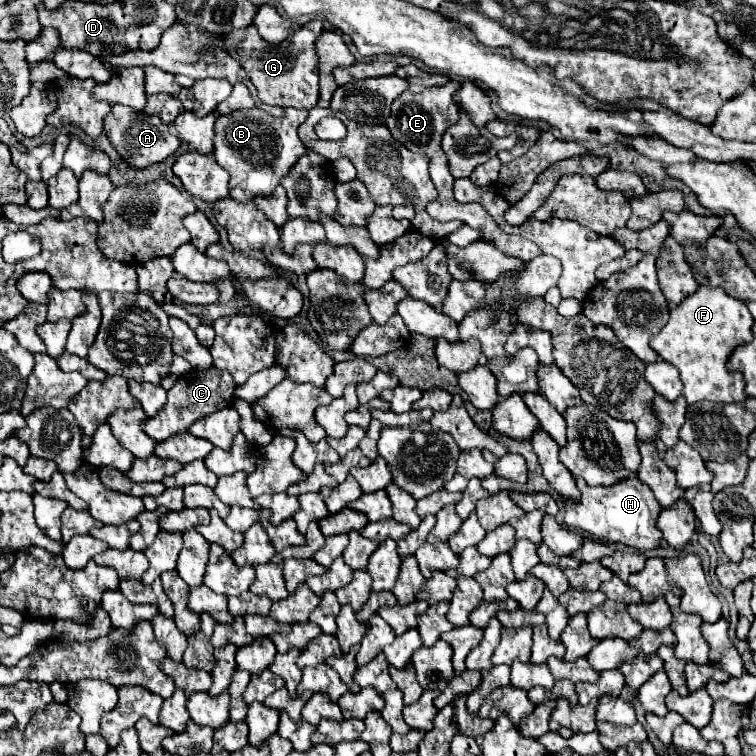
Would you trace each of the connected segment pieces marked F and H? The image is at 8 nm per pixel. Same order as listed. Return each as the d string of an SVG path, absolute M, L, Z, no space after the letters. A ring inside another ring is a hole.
M701 286L669 312L667 326L651 338L649 346L655 348L659 358L671 362L679 370L687 404L699 400L743 402L747 398L743 392L743 376L735 372L729 374L725 362L737 344L753 340L751 326L753 318L741 300L729 296L719 286Z
M637 476L613 484L611 488L591 488L577 480L581 490L581 502L565 502L565 526L569 530L581 530L589 538L603 544L625 544L639 552L653 550L661 544L663 532L657 526L661 506L655 500L651 488L639 482Z

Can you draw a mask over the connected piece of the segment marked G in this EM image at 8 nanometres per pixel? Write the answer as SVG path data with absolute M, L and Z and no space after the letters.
M311 20L279 46L261 40L255 26L231 30L229 34L215 38L213 42L221 50L225 50L231 58L239 60L239 64L243 64L245 72L249 74L251 82L259 92L261 102L271 106L293 106L311 110L319 98L319 88L317 88L319 74L317 74L317 56L313 44L321 36L321 32L323 32L323 22Z

